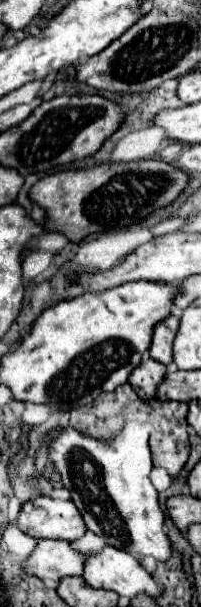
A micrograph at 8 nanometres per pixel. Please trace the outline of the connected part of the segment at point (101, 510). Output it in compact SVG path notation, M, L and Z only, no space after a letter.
M137 421L125 423L125 427L119 433L115 433L113 439L93 439L83 435L81 431L75 431L73 427L63 427L57 429L51 437L49 459L55 471L61 475L61 483L71 493L71 501L79 509L89 531L103 537L109 545L123 549L131 555L151 555L157 561L165 561L171 555L171 543L163 531L165 515L159 507L157 491L149 481L149 471L153 465L147 439L149 439L147 427Z

